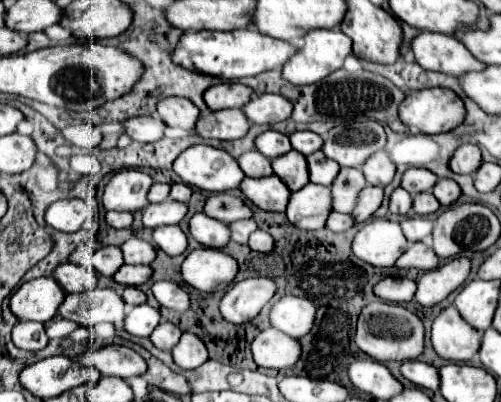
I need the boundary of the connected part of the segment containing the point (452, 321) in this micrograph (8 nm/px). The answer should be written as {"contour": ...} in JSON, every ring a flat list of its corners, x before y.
{"contour":[[456,307,444,309,432,325,432,345,448,361,470,361,480,349,480,335,460,317]]}

